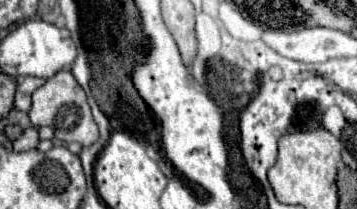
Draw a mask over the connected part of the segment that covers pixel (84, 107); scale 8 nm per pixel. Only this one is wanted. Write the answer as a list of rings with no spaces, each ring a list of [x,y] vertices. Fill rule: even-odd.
[[[60,70],[44,86],[40,86],[32,94],[32,108],[28,112],[32,126],[50,126],[56,132],[56,138],[62,142],[78,142],[78,144],[94,144],[98,140],[98,126],[90,114],[90,106],[86,102],[86,94],[80,84],[74,80],[70,70]]]

